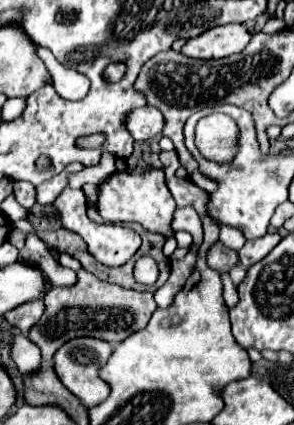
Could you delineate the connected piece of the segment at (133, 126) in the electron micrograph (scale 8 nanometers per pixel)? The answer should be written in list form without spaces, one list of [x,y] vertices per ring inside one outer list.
[[[141,107],[127,115],[125,125],[135,141],[147,141],[161,135],[161,127],[165,127],[165,119],[161,111],[153,107]]]

